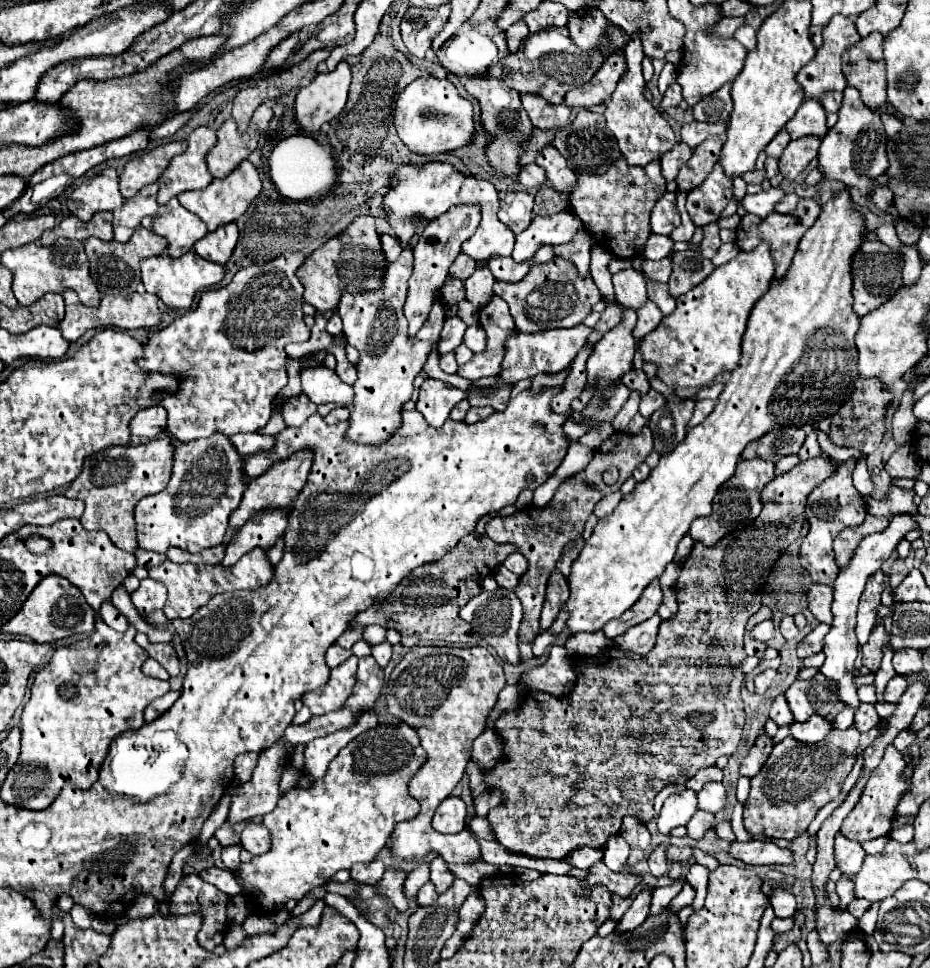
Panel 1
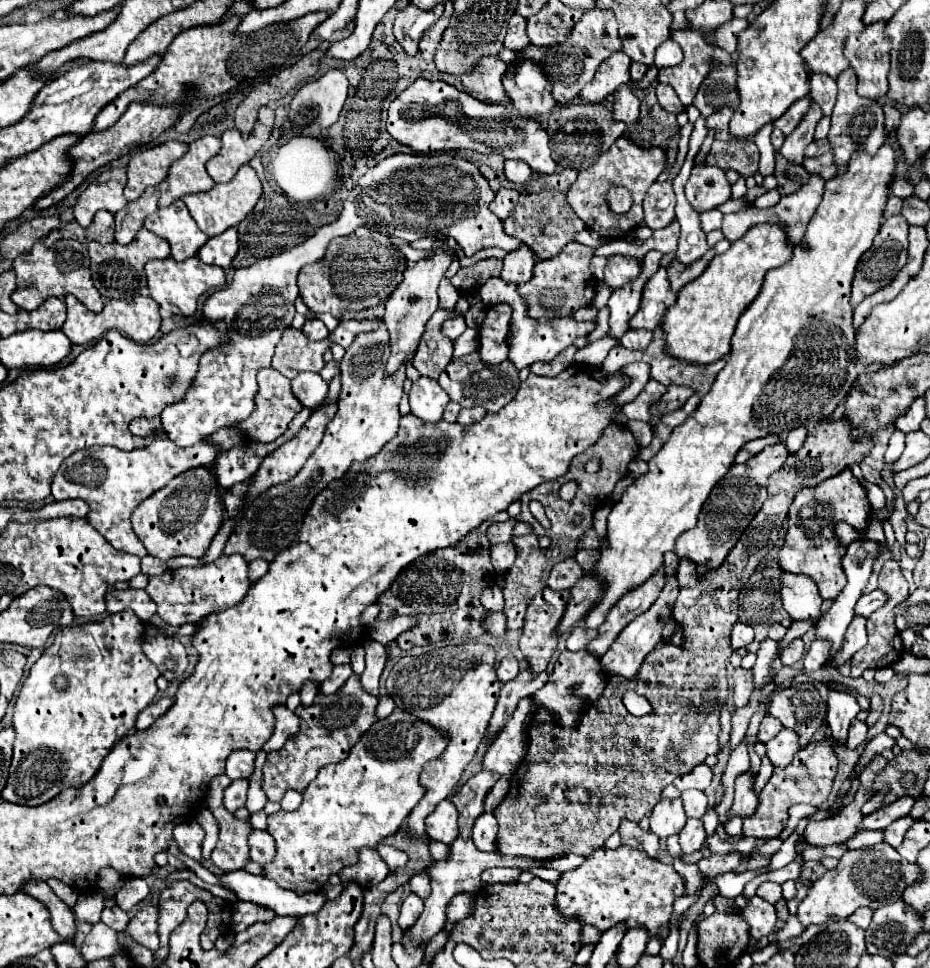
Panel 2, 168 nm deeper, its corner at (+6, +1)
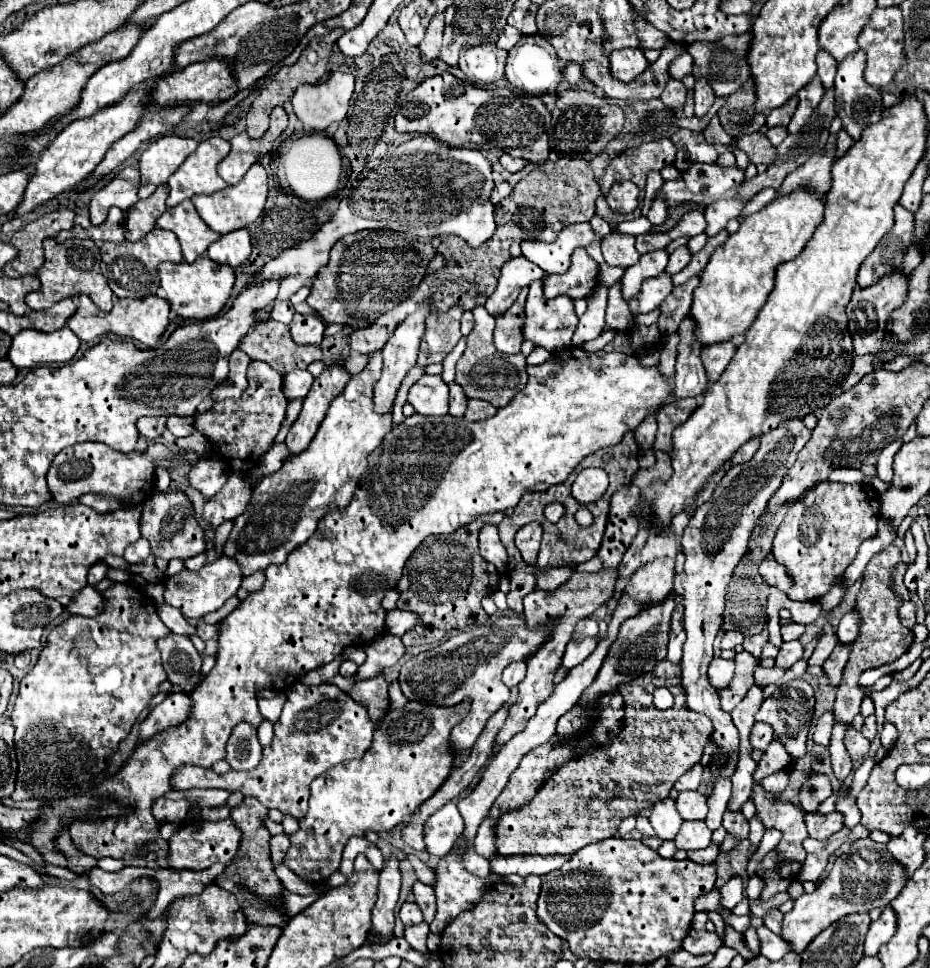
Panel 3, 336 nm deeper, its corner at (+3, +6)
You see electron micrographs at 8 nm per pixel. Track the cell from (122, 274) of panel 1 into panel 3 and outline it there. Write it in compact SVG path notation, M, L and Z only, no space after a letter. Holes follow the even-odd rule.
M154 227L142 241L136 243L98 243L100 253L102 253L102 273L108 279L110 289L114 291L116 297L148 297L156 295L160 287L160 277L158 277L158 265L164 261L180 263L182 261L182 251L176 235L172 231L164 231L160 227Z

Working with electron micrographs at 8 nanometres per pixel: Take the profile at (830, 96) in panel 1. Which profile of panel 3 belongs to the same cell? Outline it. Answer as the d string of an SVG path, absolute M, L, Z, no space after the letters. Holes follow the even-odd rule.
M820 49L820 51L816 53L816 63L818 63L818 77L822 79L824 87L826 87L826 89L828 89L828 87L832 87L832 85L834 85L836 67L838 67L836 59L834 59L828 51Z

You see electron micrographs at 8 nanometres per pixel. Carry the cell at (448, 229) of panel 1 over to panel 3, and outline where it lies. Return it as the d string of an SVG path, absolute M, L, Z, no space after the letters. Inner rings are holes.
M424 301L418 305L418 311L408 315L394 331L394 335L388 339L388 343L382 349L382 375L376 381L374 387L374 409L376 413L392 413L394 401L396 401L396 393L406 377L406 373L416 365L416 357L418 357L418 345L420 339L424 335L424 319L428 317L428 309L430 309L430 301Z

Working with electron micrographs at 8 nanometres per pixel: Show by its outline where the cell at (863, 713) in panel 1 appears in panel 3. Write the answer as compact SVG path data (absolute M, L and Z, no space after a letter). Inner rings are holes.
M848 729L848 733L844 735L844 745L852 757L852 761L862 761L870 749L870 741L856 729Z

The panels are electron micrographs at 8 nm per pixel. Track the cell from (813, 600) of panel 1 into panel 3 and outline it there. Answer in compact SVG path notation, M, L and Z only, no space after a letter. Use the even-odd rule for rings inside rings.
M766 555L762 559L762 563L758 565L758 573L762 575L762 579L768 585L774 585L782 591L788 591L792 587L792 577L786 573L786 569L772 555Z

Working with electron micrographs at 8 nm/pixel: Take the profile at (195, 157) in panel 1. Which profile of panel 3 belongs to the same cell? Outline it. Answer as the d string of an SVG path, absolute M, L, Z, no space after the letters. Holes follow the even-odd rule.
M212 137L198 145L198 149L186 157L180 169L168 179L170 195L166 199L168 207L176 207L180 201L194 195L212 195L228 187L228 183L216 173L216 165L230 153L230 143Z

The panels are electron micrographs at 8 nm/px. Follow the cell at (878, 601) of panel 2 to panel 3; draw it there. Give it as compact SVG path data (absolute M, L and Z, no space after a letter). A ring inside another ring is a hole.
M850 611L848 615L842 617L838 629L836 629L836 637L838 637L838 643L850 643L856 639L858 635L858 613L856 611Z

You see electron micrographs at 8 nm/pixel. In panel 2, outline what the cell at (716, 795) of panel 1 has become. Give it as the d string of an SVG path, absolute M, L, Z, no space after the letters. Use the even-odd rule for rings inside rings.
M685 790L681 794L681 800L683 800L683 806L685 806L685 814L689 818L703 818L703 814L709 808L707 796L701 790Z

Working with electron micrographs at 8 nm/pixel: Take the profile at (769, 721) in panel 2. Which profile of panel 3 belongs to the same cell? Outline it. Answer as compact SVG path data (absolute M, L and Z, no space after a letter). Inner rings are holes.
M754 723L752 731L750 731L750 745L754 749L766 751L766 747L770 745L770 741L772 741L772 727L764 725L764 723Z

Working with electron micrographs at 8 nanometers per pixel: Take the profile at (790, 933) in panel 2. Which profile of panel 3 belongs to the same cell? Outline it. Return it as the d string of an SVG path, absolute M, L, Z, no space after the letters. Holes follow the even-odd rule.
M770 909L770 911L766 913L766 917L764 917L764 925L766 925L770 931L774 931L774 933L780 933L778 929L780 929L782 917L784 917L784 915L782 915L778 909Z

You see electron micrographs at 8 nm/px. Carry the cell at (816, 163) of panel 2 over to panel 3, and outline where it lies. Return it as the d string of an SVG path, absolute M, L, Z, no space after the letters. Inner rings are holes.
M842 129L840 133L838 133L838 151L836 151L836 159L840 159L850 147L854 145L854 141L852 141L852 137Z

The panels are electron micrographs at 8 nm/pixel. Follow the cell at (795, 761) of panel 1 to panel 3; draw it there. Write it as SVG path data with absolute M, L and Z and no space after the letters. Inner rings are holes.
M816 773L804 781L802 791L800 791L800 805L806 813L810 813L810 811L816 811L818 805L826 801L830 795L832 795L830 779L826 775Z

